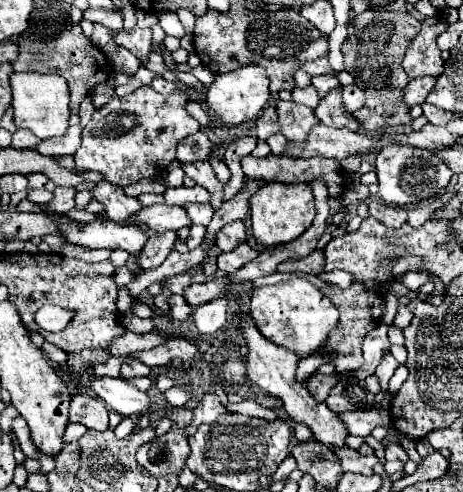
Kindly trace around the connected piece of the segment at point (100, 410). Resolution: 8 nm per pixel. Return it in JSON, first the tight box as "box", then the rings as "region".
{"box":[69,394,109,430],"region":[[[75,394],[69,404],[69,422],[83,424],[91,430],[105,430],[109,426],[107,406],[97,396]]]}

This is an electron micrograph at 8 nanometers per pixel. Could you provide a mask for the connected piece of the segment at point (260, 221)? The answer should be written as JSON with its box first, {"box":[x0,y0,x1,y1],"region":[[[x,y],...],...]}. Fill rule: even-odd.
{"box":[249,184,315,246],"region":[[[265,184],[249,200],[251,204],[251,230],[259,244],[263,246],[281,246],[299,238],[315,218],[315,206],[311,188],[307,184]]]}

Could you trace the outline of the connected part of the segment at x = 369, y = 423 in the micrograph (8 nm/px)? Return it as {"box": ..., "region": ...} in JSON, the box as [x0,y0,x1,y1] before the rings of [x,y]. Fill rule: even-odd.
{"box":[337,410,391,436],"region":[[[351,410],[341,412],[337,418],[343,422],[351,436],[367,436],[375,426],[389,426],[391,416],[389,412],[375,412],[375,410]]]}

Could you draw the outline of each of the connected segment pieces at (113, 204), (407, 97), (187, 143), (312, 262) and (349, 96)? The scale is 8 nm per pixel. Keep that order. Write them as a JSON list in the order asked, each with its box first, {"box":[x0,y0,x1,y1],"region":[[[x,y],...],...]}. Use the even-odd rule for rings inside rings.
[{"box":[91,180,141,224],"region":[[[107,180],[97,182],[97,186],[91,190],[91,194],[93,194],[93,200],[97,200],[105,206],[105,214],[117,224],[123,224],[127,220],[127,216],[131,216],[131,212],[137,212],[141,208],[137,198],[127,196],[123,192],[123,188],[115,186]]]},{"box":[403,78,435,108],"region":[[[415,78],[407,84],[407,88],[403,90],[403,100],[405,104],[411,108],[411,106],[421,106],[427,98],[427,94],[431,92],[431,88],[435,86],[435,80],[431,78]]]},{"box":[177,130,213,164],"region":[[[199,130],[193,136],[187,136],[187,140],[179,142],[177,148],[177,160],[183,164],[193,164],[201,160],[209,160],[209,152],[213,148],[213,142],[209,140],[205,130]]]},{"box":[277,250,325,274],"region":[[[323,250],[311,252],[307,258],[301,260],[285,260],[277,266],[277,272],[305,272],[305,274],[323,274],[325,272],[325,256]]]},{"box":[341,86,365,114],"region":[[[341,86],[341,90],[343,90],[343,104],[345,104],[345,110],[349,114],[363,108],[365,94],[363,94],[363,90],[359,86]]]}]

